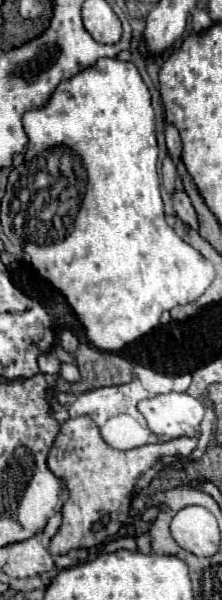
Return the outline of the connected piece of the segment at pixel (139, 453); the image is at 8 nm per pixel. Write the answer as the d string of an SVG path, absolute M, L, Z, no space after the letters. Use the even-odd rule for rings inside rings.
M80 415L76 419L64 421L48 453L48 469L66 483L70 497L62 507L62 525L50 541L50 553L62 555L62 553L68 553L70 549L104 543L104 539L114 535L118 527L126 521L128 507L132 501L132 489L140 473L150 469L162 455L186 457L192 453L196 445L198 445L196 437L178 437L156 445L142 445L130 451L118 451L118 449L112 449L102 439L100 429L88 415ZM104 515L108 515L108 521L102 521L102 525L96 525Z

